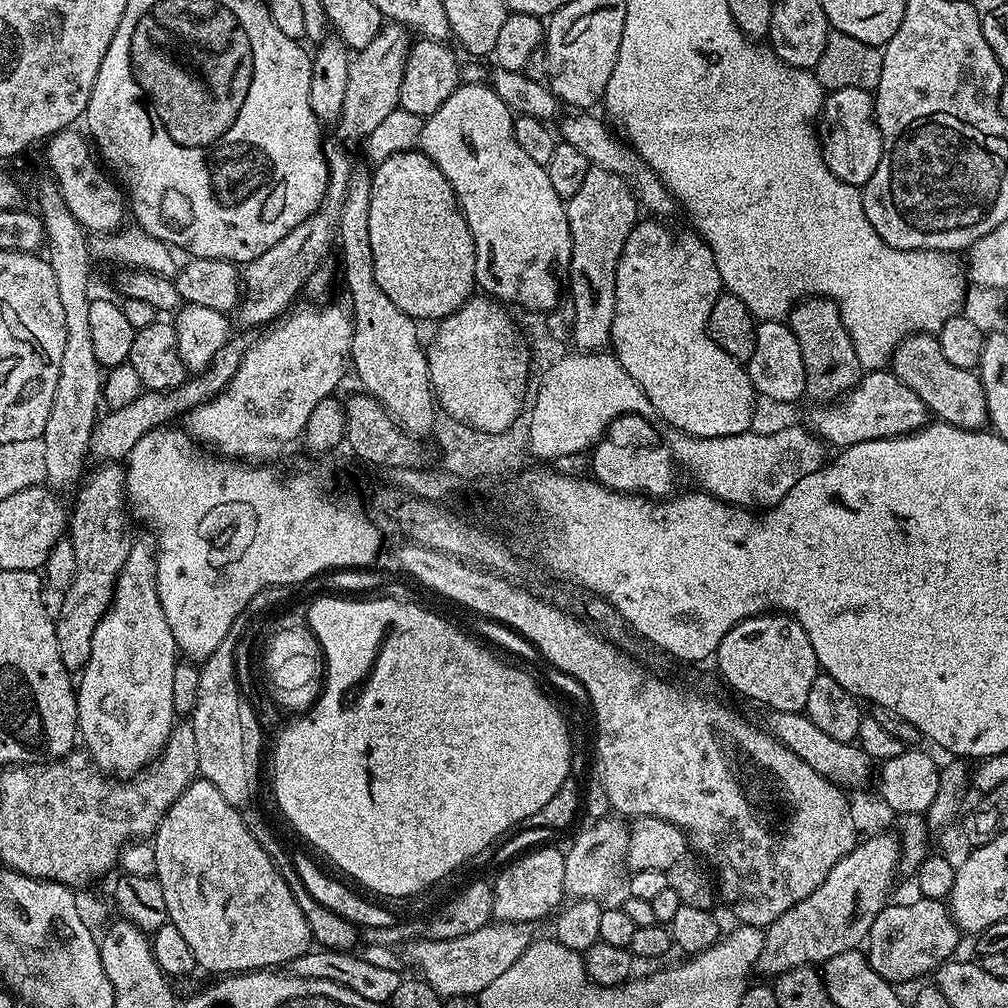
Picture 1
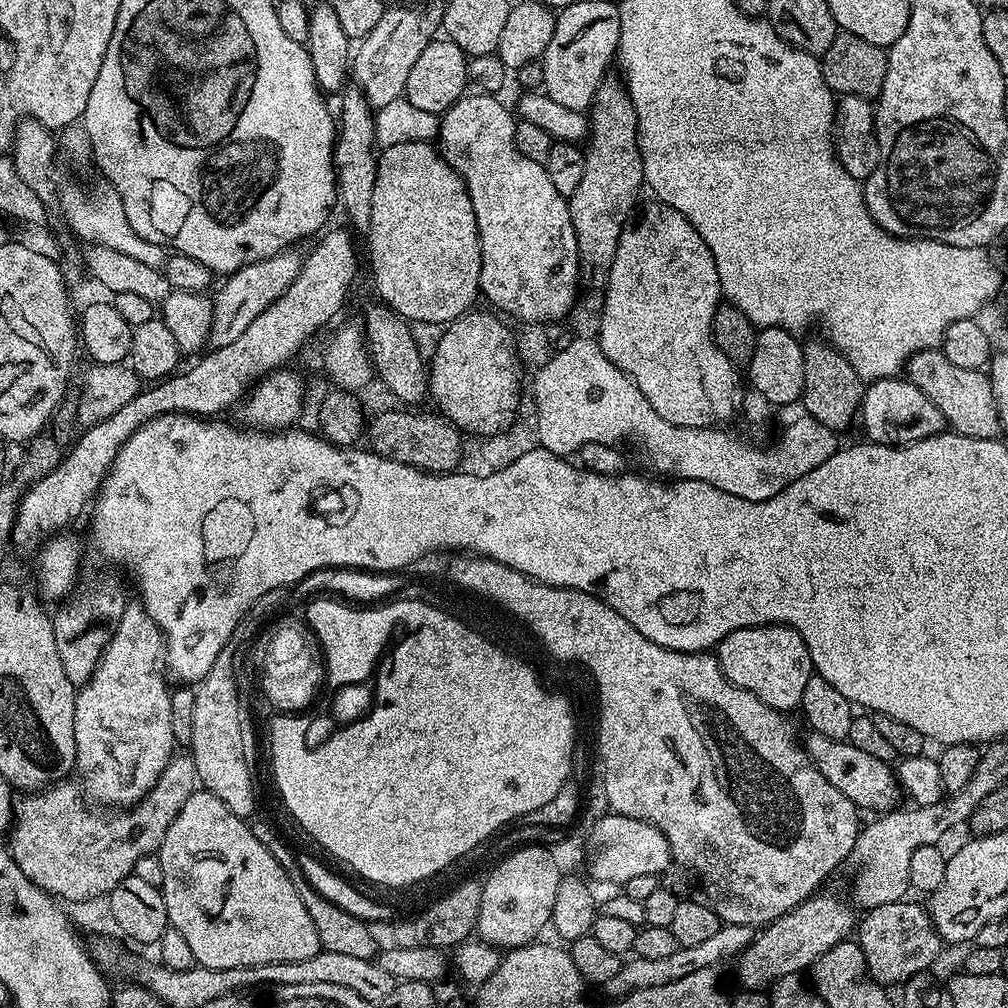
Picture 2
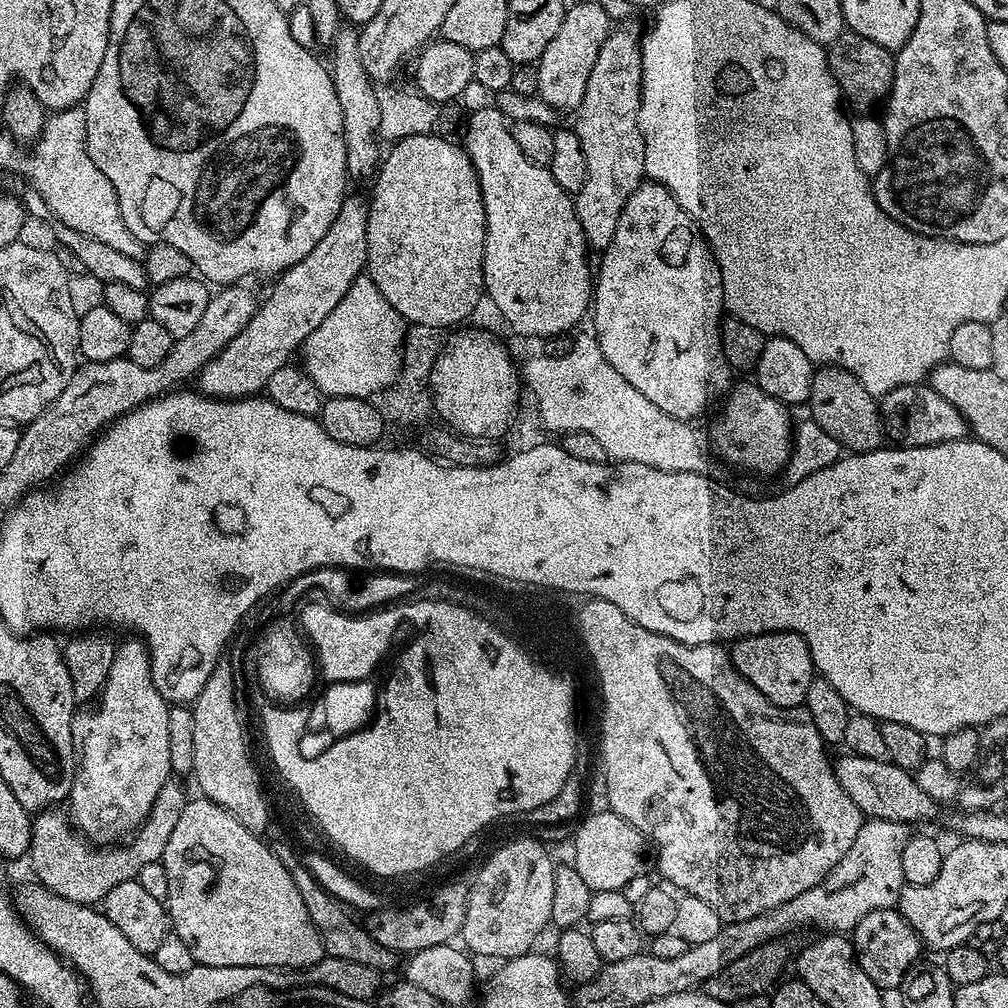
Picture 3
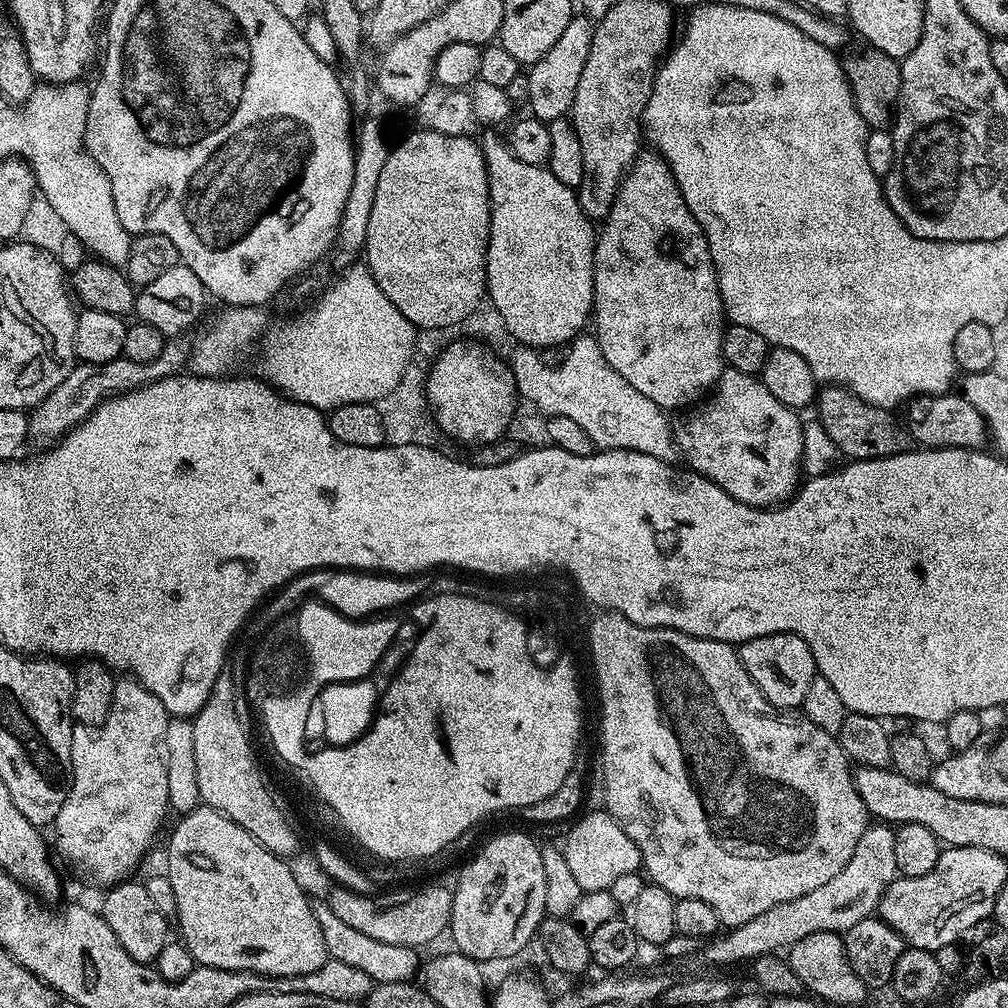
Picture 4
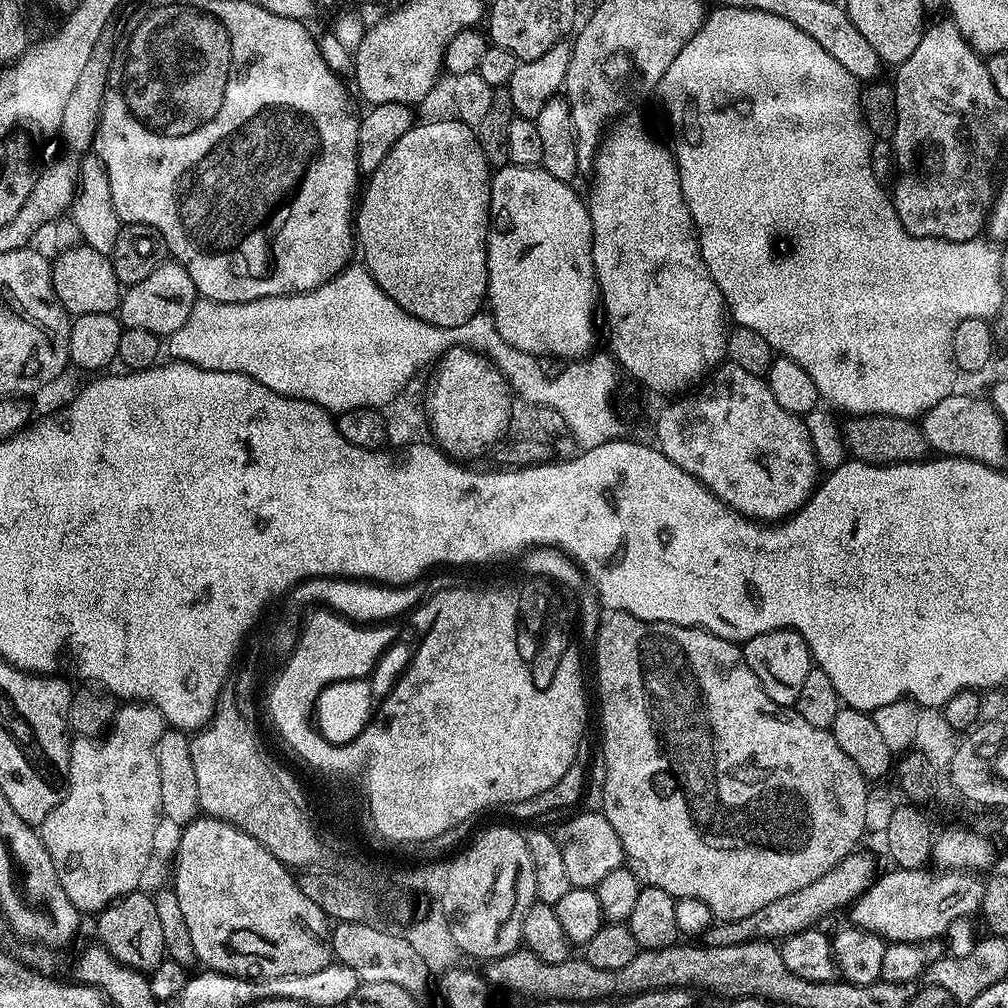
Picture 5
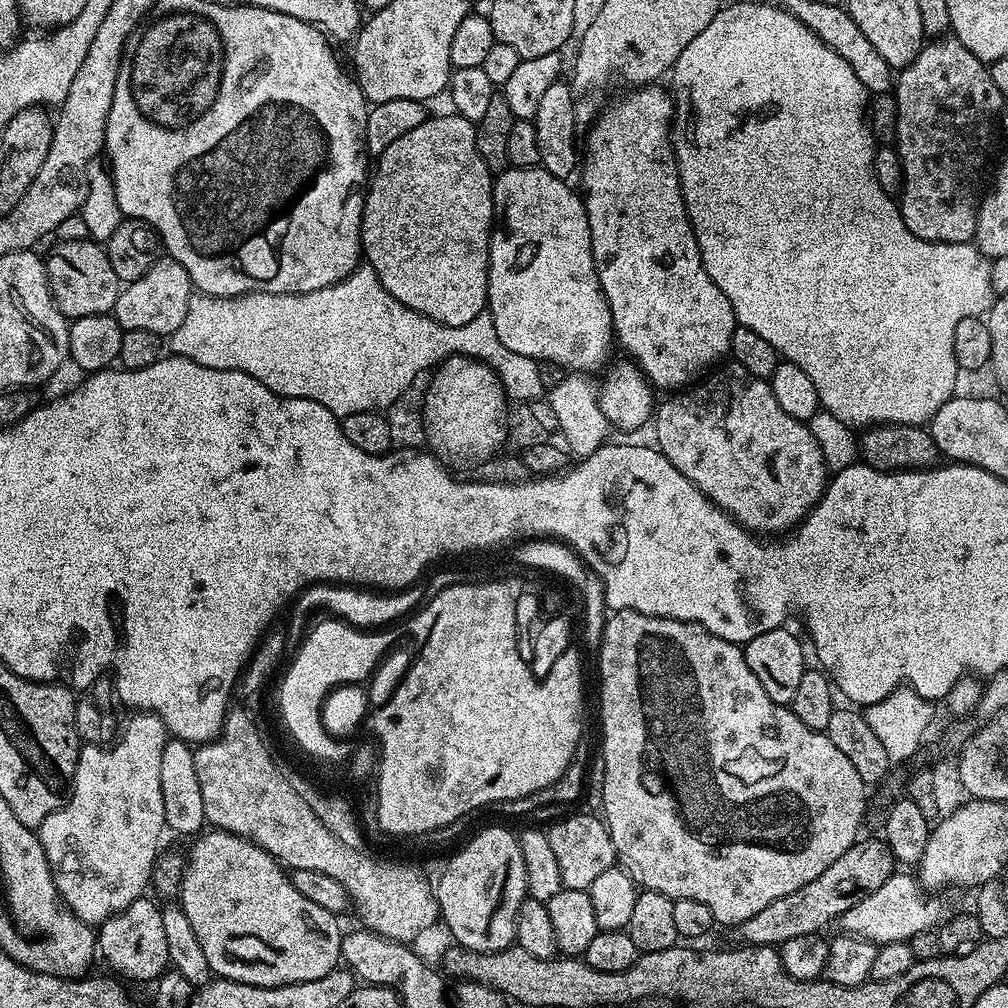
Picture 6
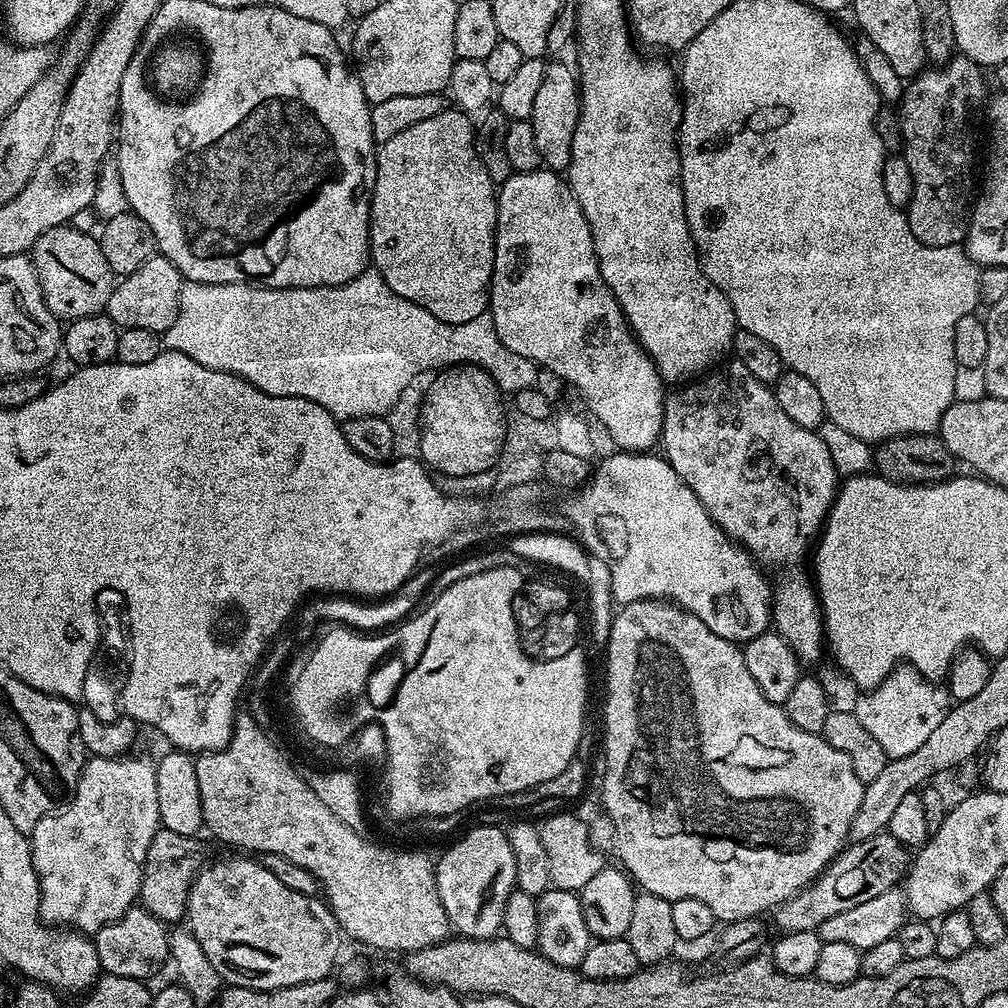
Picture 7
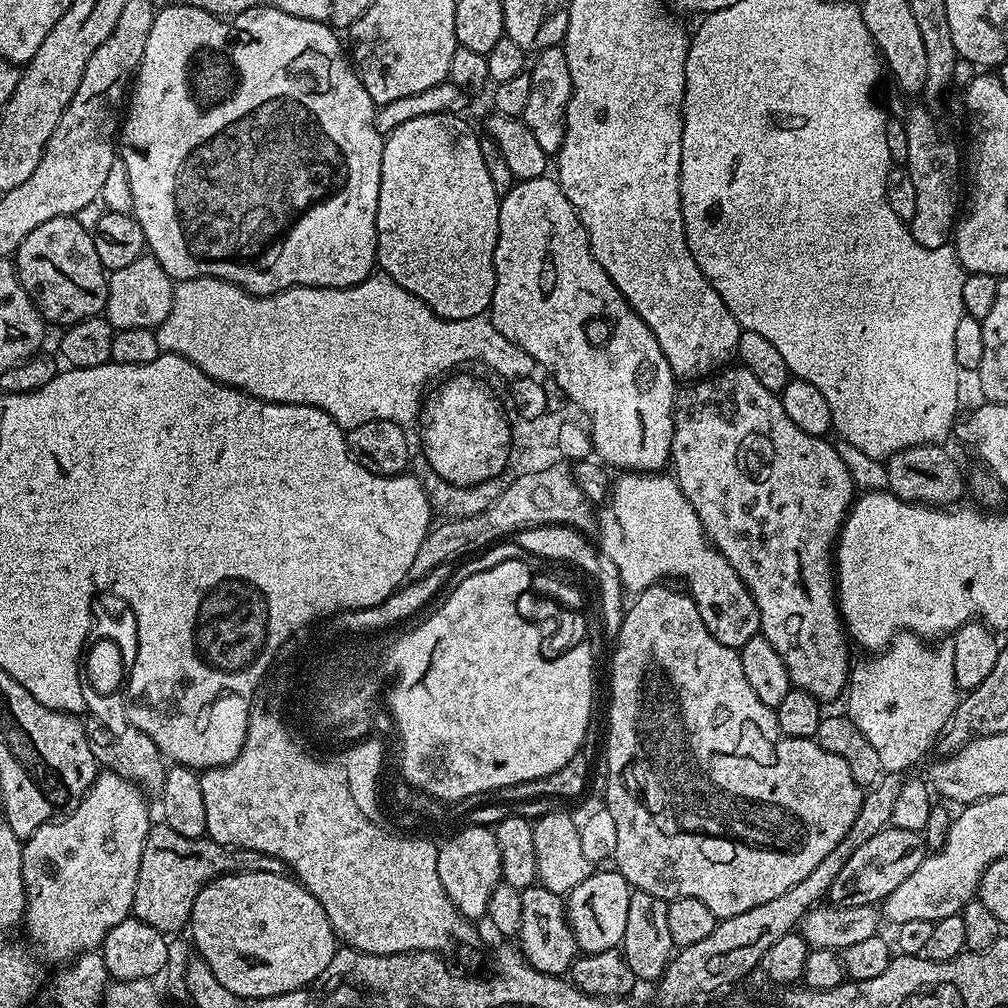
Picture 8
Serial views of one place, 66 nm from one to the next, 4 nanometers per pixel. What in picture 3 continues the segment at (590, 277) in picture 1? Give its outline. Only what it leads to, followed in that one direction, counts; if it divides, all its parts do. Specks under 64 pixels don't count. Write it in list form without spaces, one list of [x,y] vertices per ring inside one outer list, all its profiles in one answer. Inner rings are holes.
[[[636,24],[613,27],[606,42],[602,42],[602,50],[598,50],[594,70],[590,70],[586,81],[586,92],[574,113],[574,131],[578,142],[582,142],[582,154],[586,154],[586,182],[582,182],[582,190],[574,194],[574,199],[578,222],[592,250],[610,246],[610,238],[614,238],[618,218],[630,194],[646,180],[646,150],[638,126],[642,90],[641,39],[642,28]]]

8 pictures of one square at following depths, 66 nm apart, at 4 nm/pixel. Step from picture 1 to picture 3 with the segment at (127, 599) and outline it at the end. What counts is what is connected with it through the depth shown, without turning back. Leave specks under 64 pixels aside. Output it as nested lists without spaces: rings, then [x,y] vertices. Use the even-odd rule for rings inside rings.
[[[139,638],[128,639],[132,640],[126,641],[125,644],[121,643],[116,649],[116,657],[108,671],[104,689],[101,690],[98,697],[100,709],[97,712],[80,710],[72,717],[72,741],[76,751],[76,777],[66,801],[66,812],[76,831],[86,836],[96,846],[115,845],[117,842],[123,841],[126,834],[135,832],[150,814],[150,810],[154,806],[162,786],[166,786],[166,782],[173,775],[172,767],[170,766],[170,729],[168,727],[168,710],[170,705],[167,700],[162,698],[162,694],[154,686],[152,681],[152,664],[148,661],[148,649],[144,641]]]

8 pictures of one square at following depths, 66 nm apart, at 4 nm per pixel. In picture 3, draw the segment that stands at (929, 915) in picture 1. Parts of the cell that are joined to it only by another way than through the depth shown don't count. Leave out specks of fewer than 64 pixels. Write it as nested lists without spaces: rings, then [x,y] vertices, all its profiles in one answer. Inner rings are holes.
[[[895,907],[871,910],[851,930],[850,939],[858,966],[862,966],[870,982],[882,990],[899,989],[904,975],[921,959],[920,936]]]

